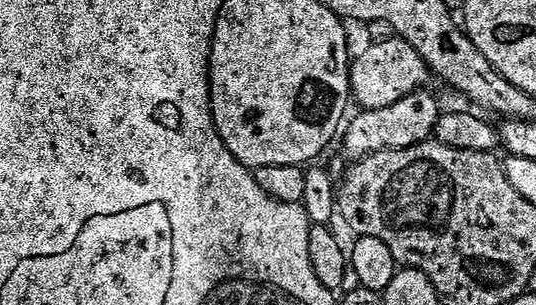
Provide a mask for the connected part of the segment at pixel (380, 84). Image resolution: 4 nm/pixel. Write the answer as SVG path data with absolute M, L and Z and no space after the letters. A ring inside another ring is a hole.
M389 36L386 42L377 42L369 46L361 55L354 57L349 71L349 88L354 103L358 102L361 110L374 110L375 108L387 108L399 100L403 100L408 94L416 94L424 91L431 78L431 67L424 62L411 48L409 42L396 36Z

